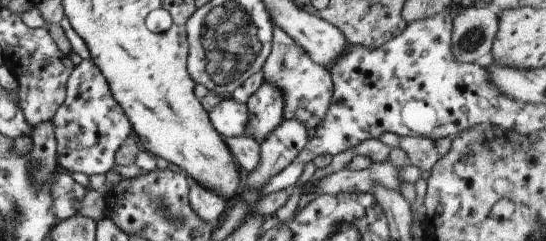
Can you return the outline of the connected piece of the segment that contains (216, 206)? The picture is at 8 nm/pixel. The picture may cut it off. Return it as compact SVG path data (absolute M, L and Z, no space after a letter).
M189 178L189 189L189 201L193 211L196 211L203 221L216 225L219 217L227 209L225 197L217 195L216 191L209 191L201 187L201 184L195 179Z

